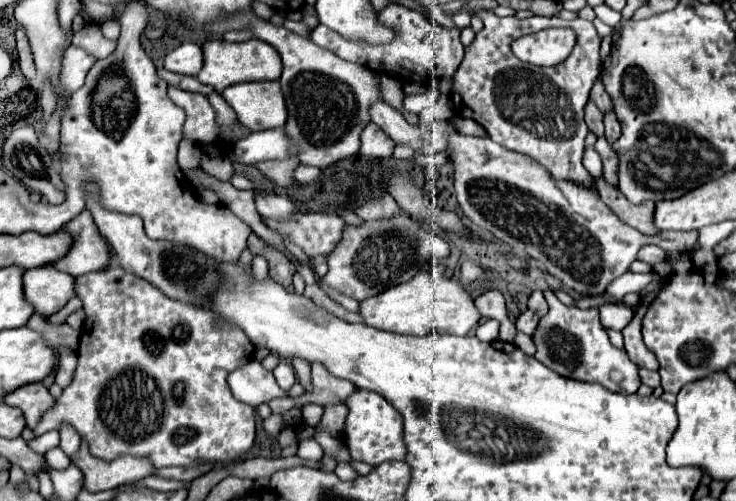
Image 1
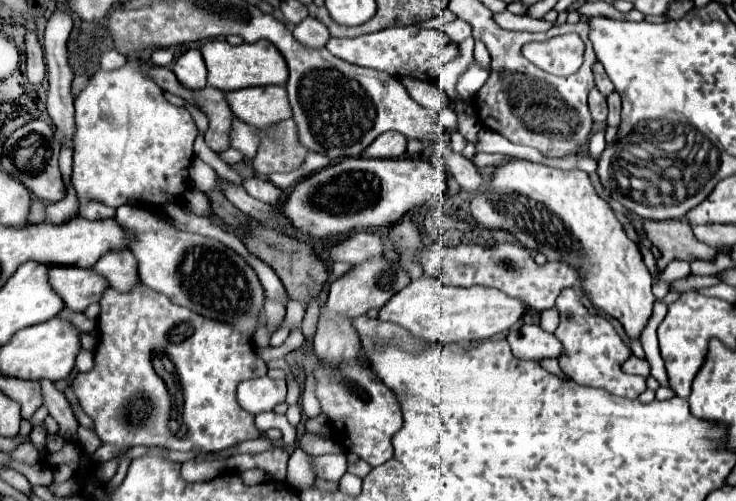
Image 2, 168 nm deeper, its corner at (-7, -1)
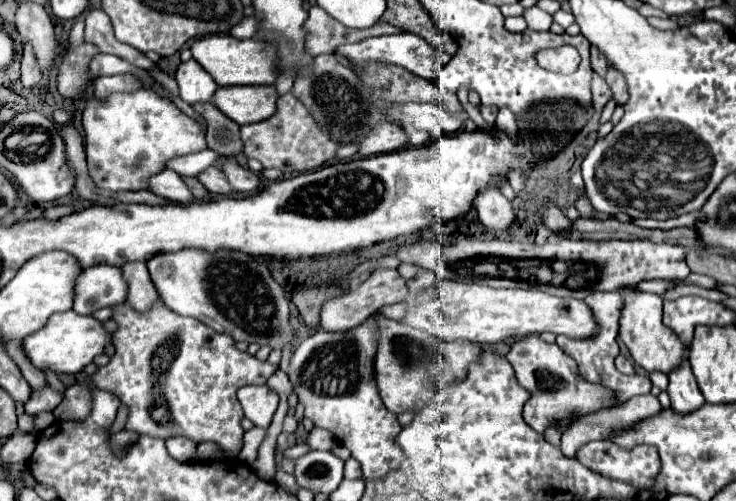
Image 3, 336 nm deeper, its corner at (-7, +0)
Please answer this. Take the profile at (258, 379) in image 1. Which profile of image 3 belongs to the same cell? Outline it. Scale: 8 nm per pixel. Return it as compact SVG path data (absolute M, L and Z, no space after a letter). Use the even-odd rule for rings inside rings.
M262 384L262 386L242 386L238 390L238 400L244 408L246 418L250 418L254 426L268 428L278 408L280 396L274 390L270 390L266 384Z

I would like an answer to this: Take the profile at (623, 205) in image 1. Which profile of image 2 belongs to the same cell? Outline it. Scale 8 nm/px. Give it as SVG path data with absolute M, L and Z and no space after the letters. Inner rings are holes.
M638 215L634 219L640 219L644 223L646 235L652 241L654 247L658 247L661 257L657 260L657 266L660 270L665 269L669 262L674 259L682 261L714 261L718 255L718 249L706 245L704 241L698 241L690 227L678 221L646 221Z

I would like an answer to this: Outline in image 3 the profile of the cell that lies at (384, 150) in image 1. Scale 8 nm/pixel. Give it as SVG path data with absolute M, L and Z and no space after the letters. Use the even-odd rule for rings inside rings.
M378 124L370 136L360 142L360 156L396 152L408 146L408 134L398 124Z

